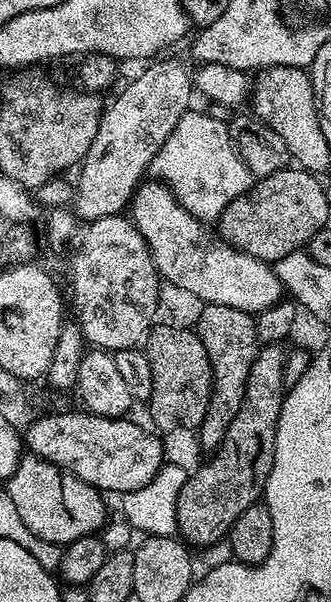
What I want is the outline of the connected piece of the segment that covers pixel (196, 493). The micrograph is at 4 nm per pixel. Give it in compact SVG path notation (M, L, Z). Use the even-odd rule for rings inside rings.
M269 343L260 346L257 357L253 361L253 369L249 369L249 381L245 385L245 397L241 409L237 409L237 417L225 429L225 437L216 451L210 452L208 461L200 462L199 466L187 476L187 483L181 489L177 501L177 521L179 522L178 534L186 539L192 548L210 548L219 545L223 539L228 538L231 526L249 509L249 505L260 502L264 498L267 478L273 469L273 453L275 452L275 426L281 417L281 405L285 388L283 385L283 366L287 360L287 351L278 343Z

